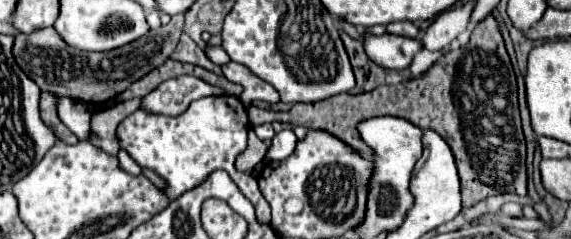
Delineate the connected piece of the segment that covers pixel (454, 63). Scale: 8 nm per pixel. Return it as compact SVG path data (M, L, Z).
M487 16L479 26L475 26L471 34L471 42L465 48L451 50L449 54L441 56L439 62L423 76L415 80L405 80L397 86L379 86L367 94L351 96L351 94L337 94L321 102L313 104L295 104L289 112L273 112L273 110L261 110L255 106L247 108L249 120L253 126L265 124L265 122L285 122L291 126L305 126L307 130L325 130L339 140L347 142L349 130L355 130L355 126L367 118L373 116L403 116L409 122L413 122L419 128L431 128L443 136L443 140L451 146L459 178L461 178L461 196L463 196L463 206L471 208L479 200L485 200L495 194L527 194L527 146L525 146L525 136L521 128L521 118L519 118L519 104L517 104L517 78L509 60L509 54L505 50L503 36L499 32L497 20L493 16Z

